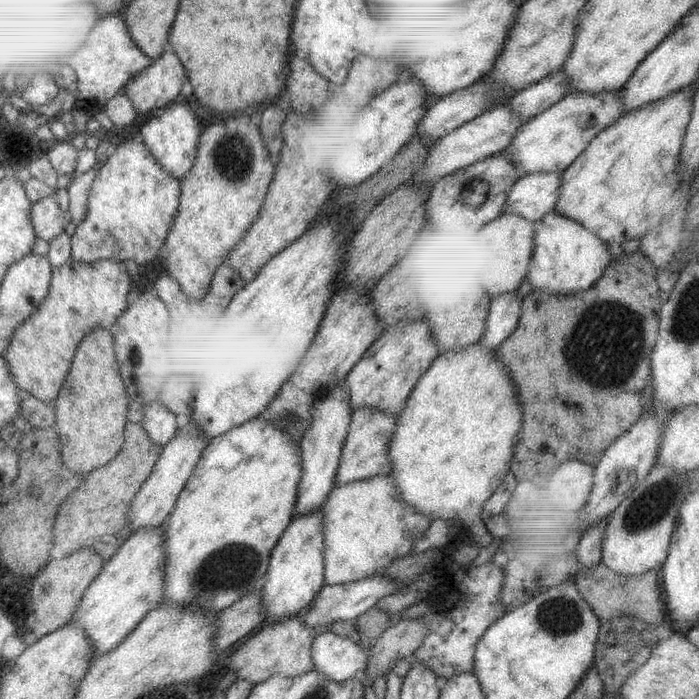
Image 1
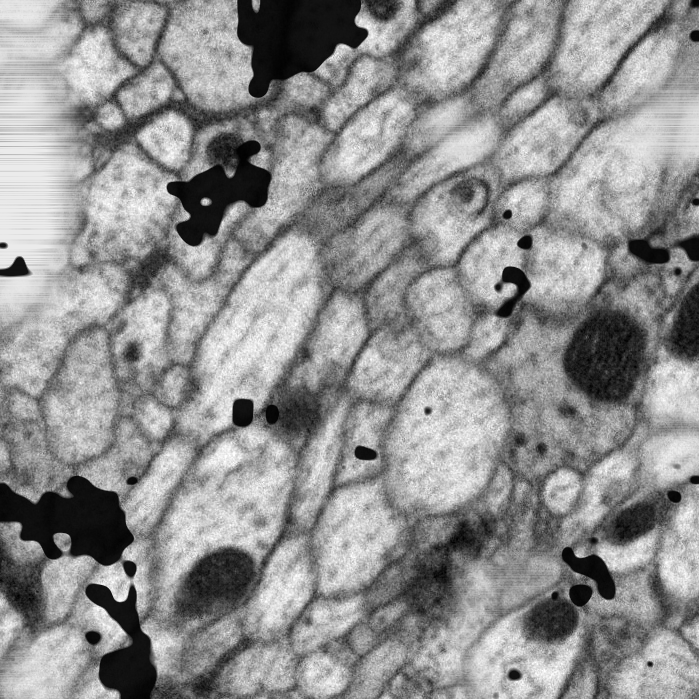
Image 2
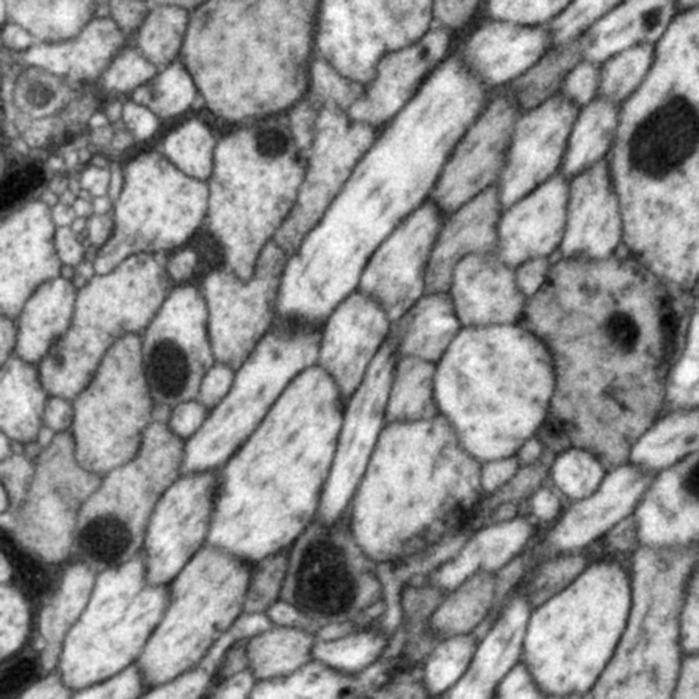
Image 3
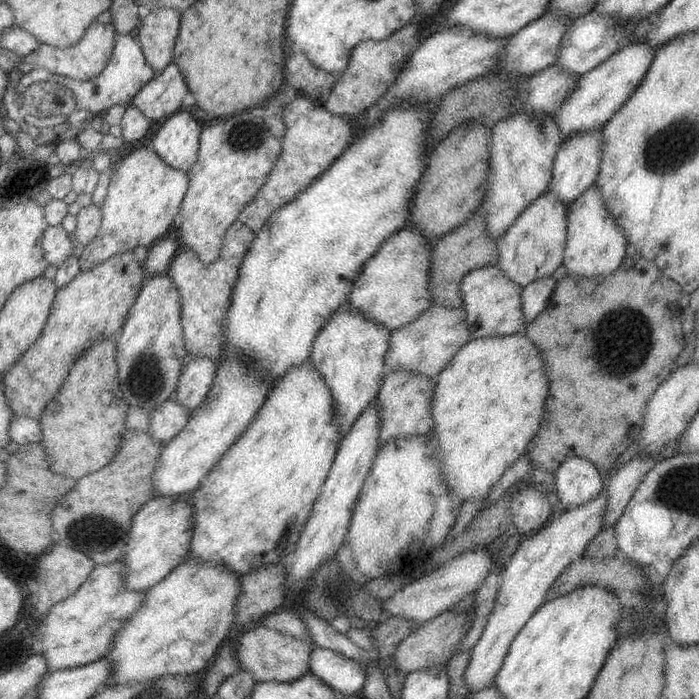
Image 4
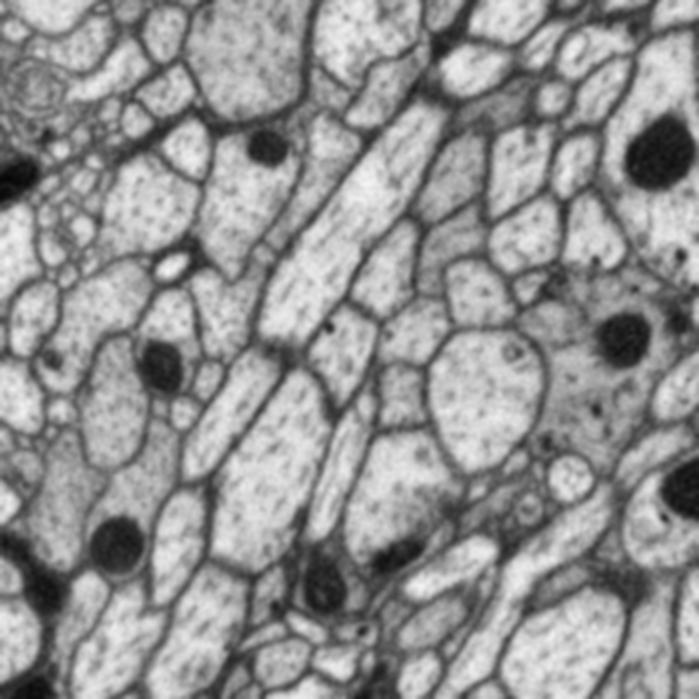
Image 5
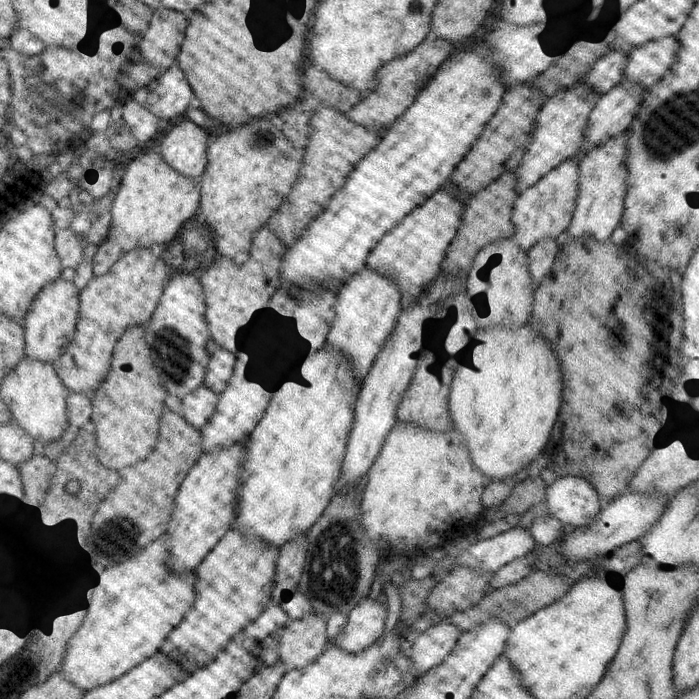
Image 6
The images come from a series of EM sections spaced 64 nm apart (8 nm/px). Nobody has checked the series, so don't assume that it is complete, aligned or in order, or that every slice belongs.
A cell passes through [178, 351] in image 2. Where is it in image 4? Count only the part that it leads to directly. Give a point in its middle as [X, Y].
[205, 292]

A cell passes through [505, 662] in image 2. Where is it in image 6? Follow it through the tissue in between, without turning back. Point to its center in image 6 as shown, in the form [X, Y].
[558, 656]

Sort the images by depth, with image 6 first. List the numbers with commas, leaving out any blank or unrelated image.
6, 3, 5, 4, 1, 2

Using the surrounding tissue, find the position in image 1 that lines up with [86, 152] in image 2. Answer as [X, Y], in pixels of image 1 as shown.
[92, 144]

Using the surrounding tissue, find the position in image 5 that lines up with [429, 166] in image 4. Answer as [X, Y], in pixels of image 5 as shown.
[420, 174]

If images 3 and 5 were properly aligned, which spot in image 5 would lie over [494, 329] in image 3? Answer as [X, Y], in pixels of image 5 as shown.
[495, 330]

